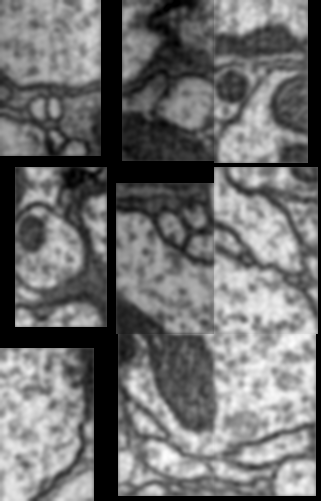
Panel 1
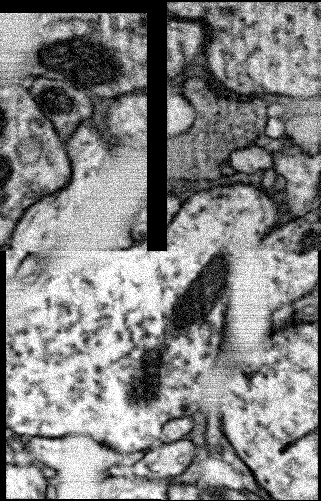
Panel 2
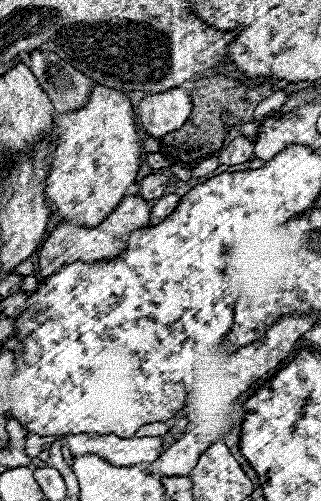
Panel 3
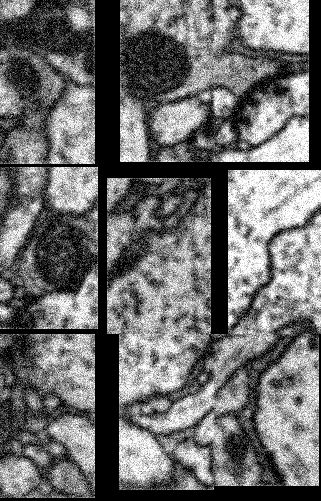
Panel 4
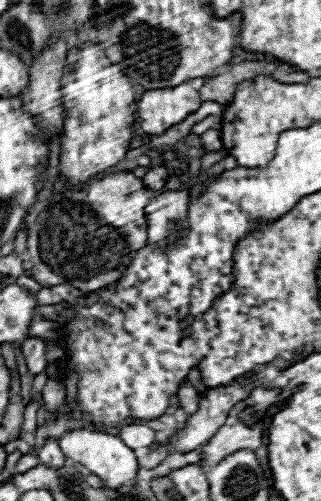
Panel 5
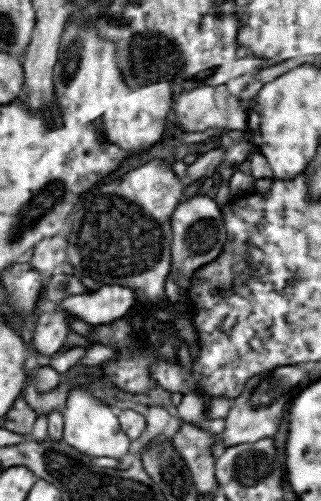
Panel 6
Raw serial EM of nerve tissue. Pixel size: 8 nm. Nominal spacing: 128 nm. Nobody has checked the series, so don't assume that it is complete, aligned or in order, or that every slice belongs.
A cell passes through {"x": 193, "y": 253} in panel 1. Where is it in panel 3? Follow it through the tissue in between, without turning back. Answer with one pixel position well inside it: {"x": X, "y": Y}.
{"x": 69, "y": 243}

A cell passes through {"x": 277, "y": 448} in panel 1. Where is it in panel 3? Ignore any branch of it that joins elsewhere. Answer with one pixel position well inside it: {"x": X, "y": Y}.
{"x": 121, "y": 453}

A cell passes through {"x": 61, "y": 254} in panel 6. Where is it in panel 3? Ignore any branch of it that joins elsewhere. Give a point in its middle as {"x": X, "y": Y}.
{"x": 11, "y": 285}

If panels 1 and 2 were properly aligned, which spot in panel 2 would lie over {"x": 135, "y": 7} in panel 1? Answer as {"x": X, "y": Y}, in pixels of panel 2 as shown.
{"x": 206, "y": 15}

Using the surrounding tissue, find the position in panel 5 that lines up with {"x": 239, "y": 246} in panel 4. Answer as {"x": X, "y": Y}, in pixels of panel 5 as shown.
{"x": 205, "y": 253}

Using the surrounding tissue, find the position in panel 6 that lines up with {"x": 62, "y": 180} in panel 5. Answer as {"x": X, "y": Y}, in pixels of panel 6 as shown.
{"x": 94, "y": 179}

